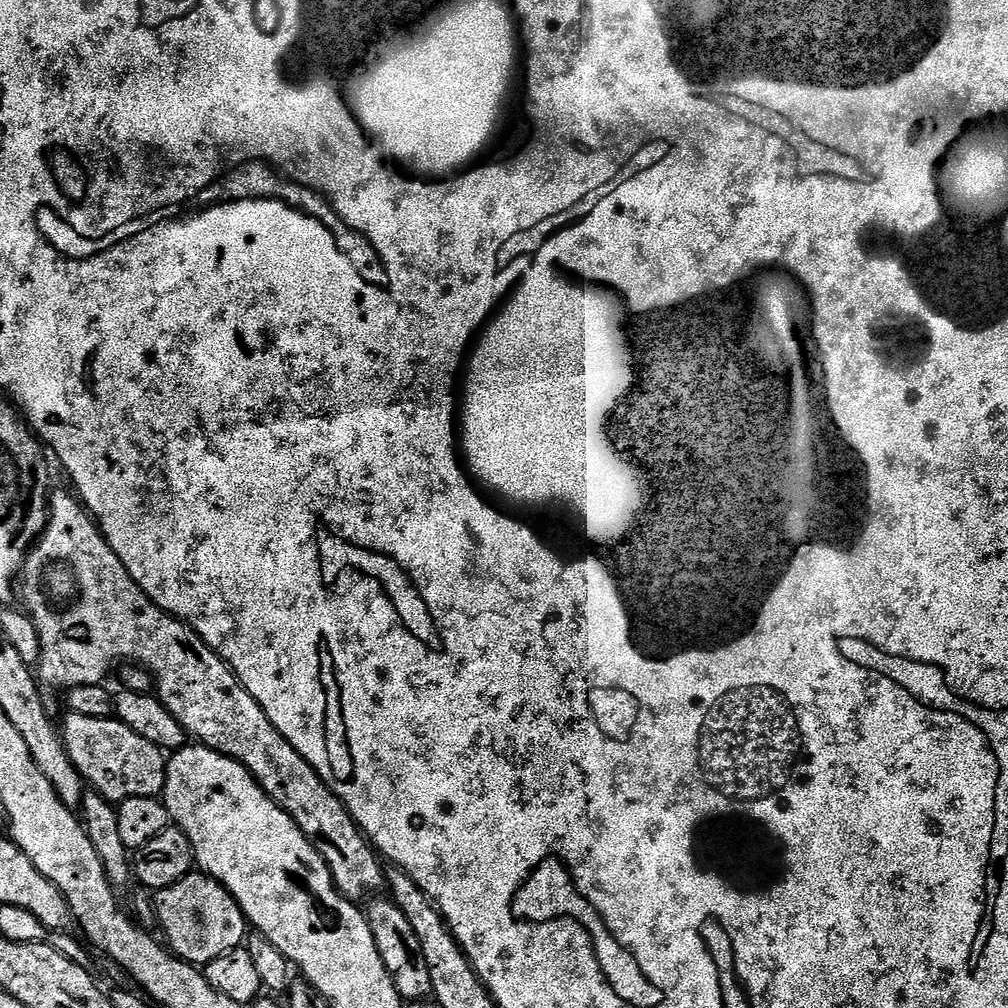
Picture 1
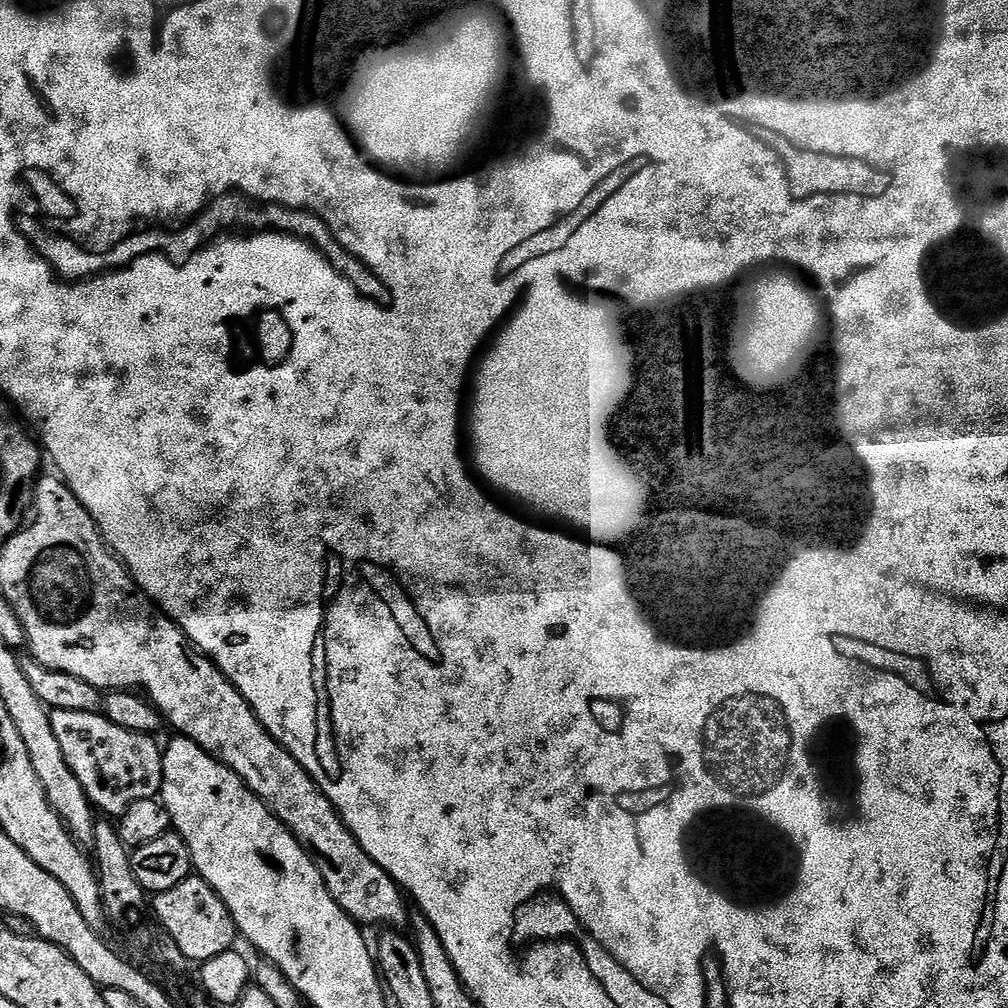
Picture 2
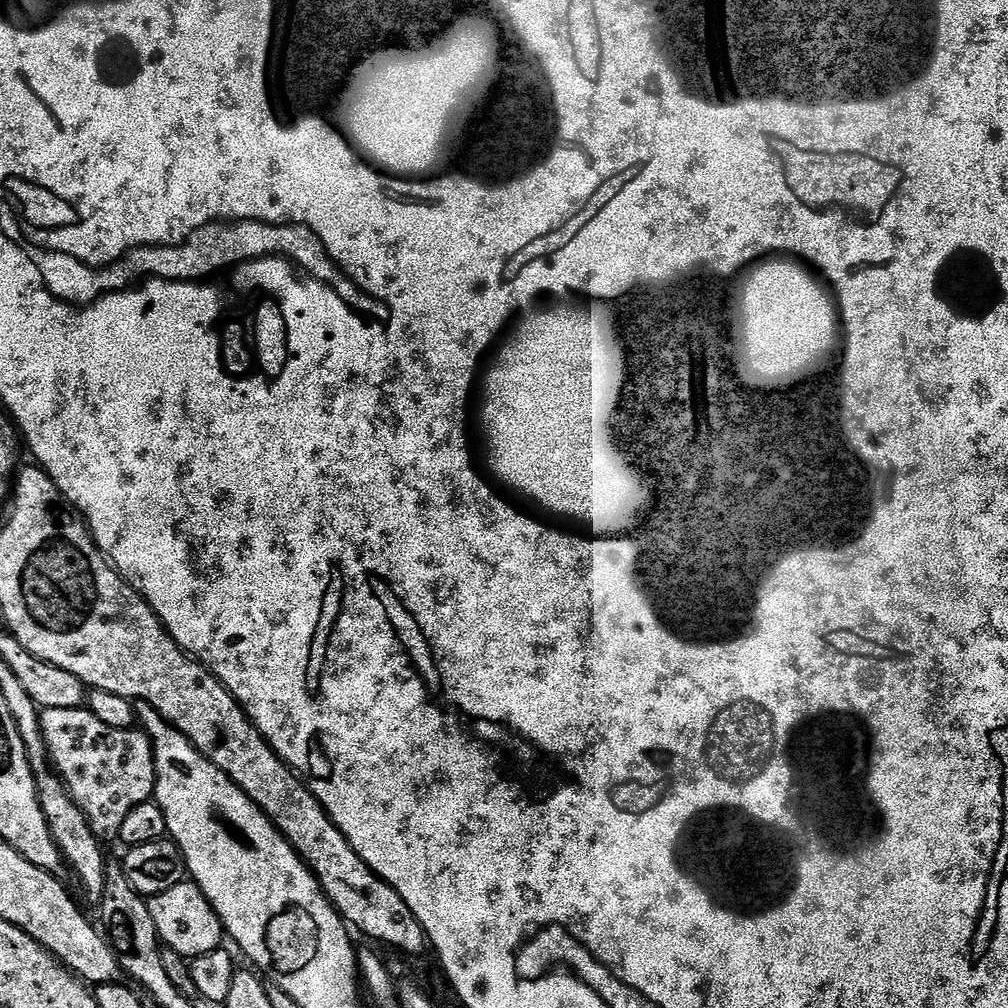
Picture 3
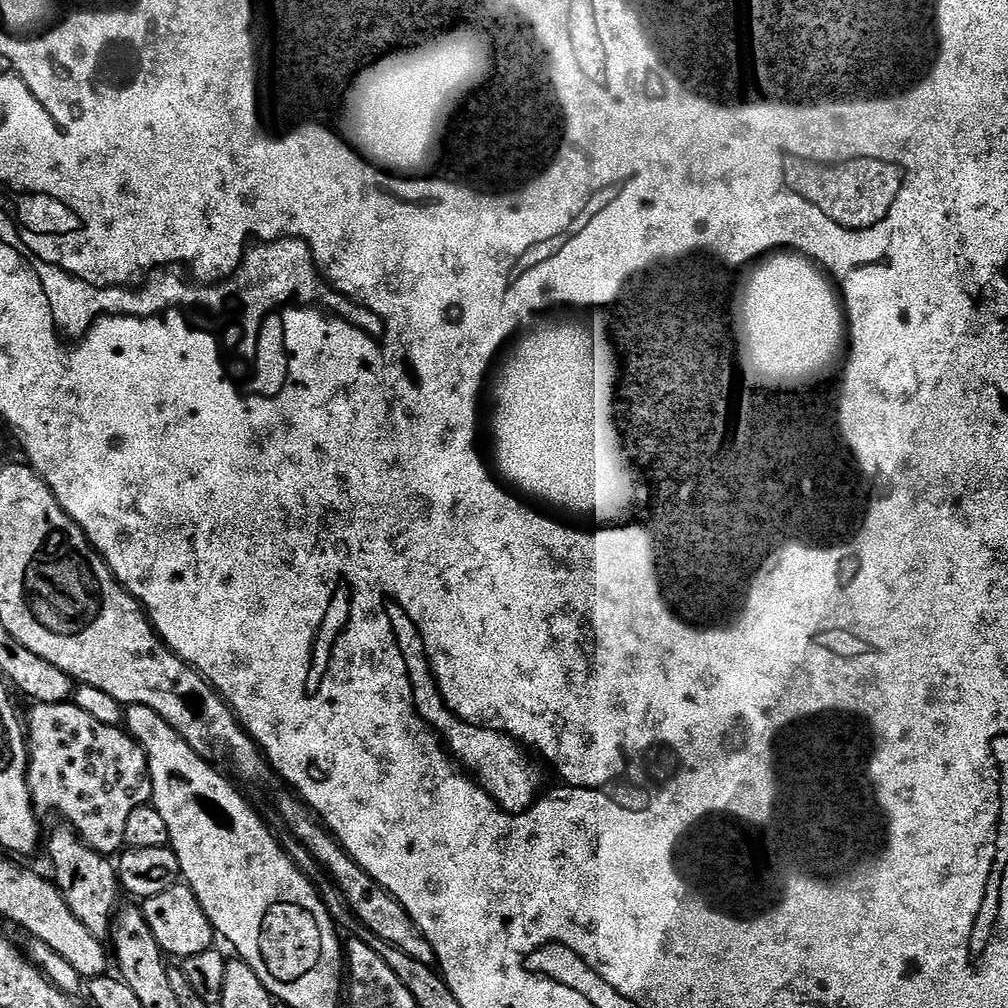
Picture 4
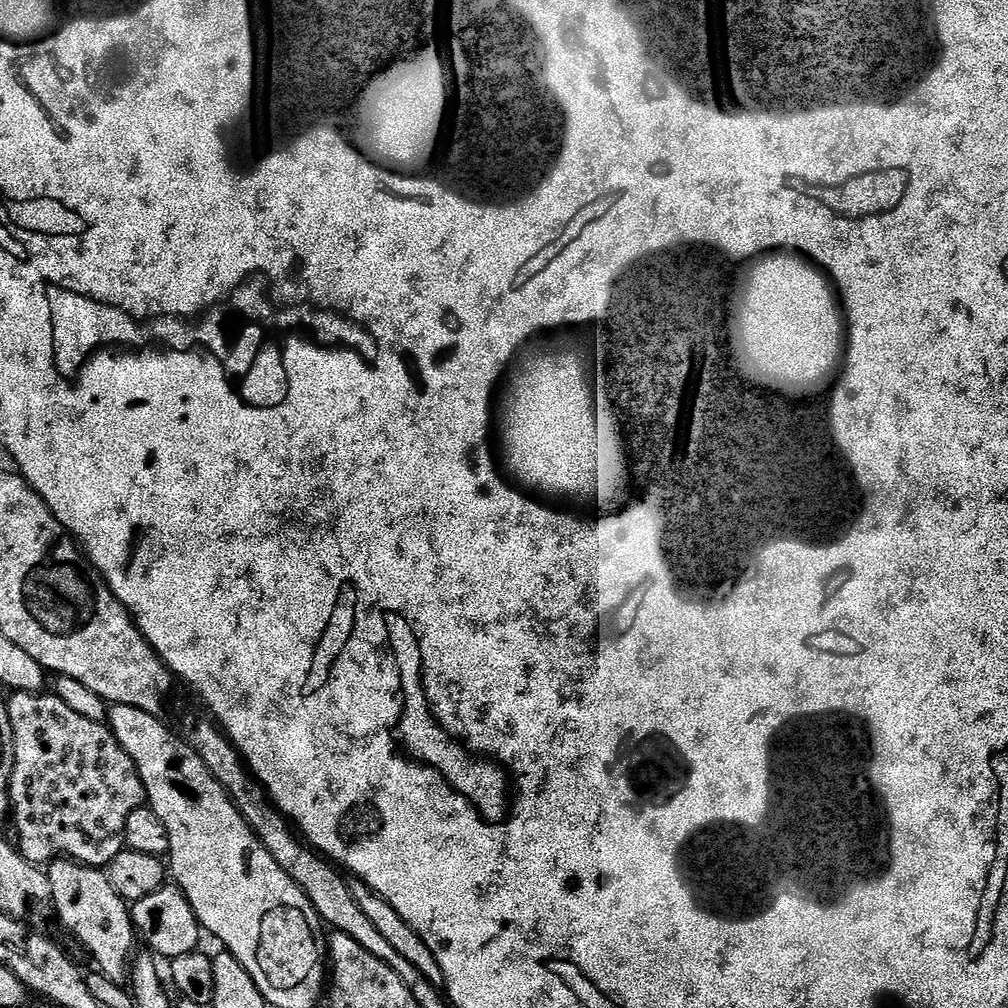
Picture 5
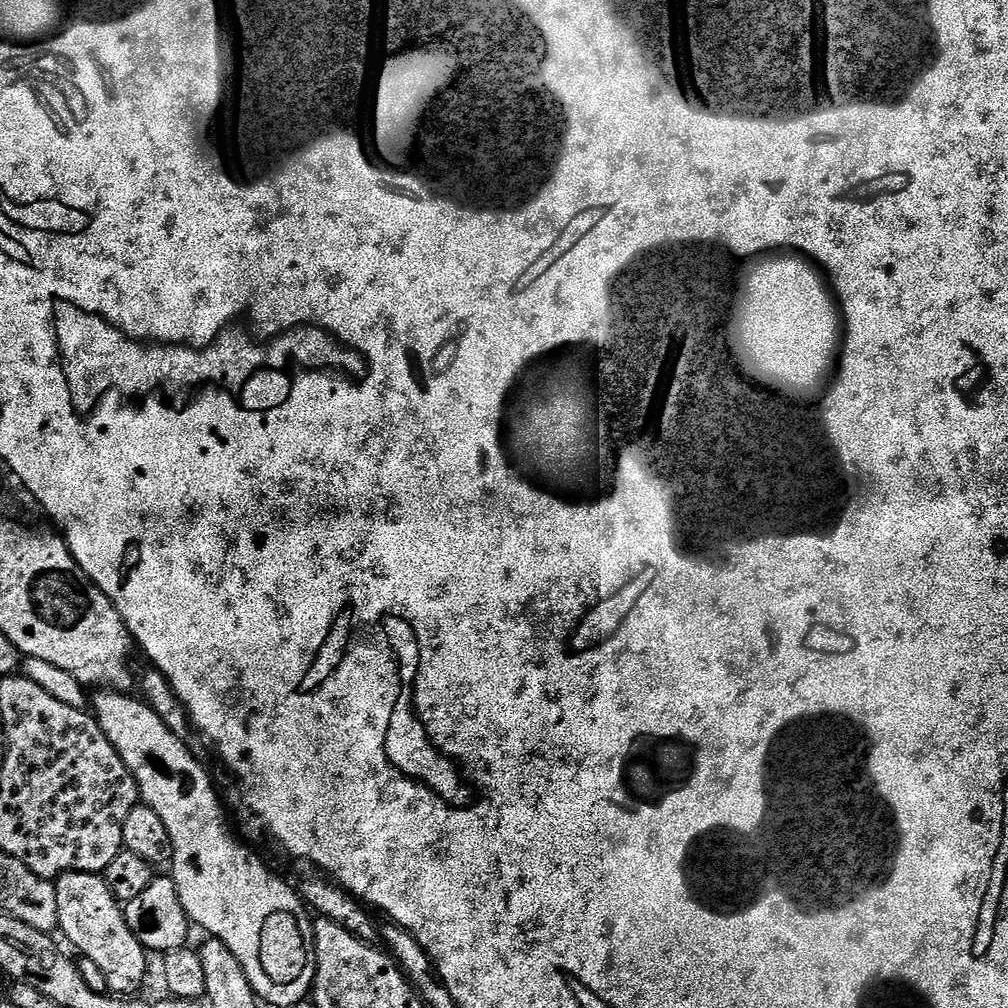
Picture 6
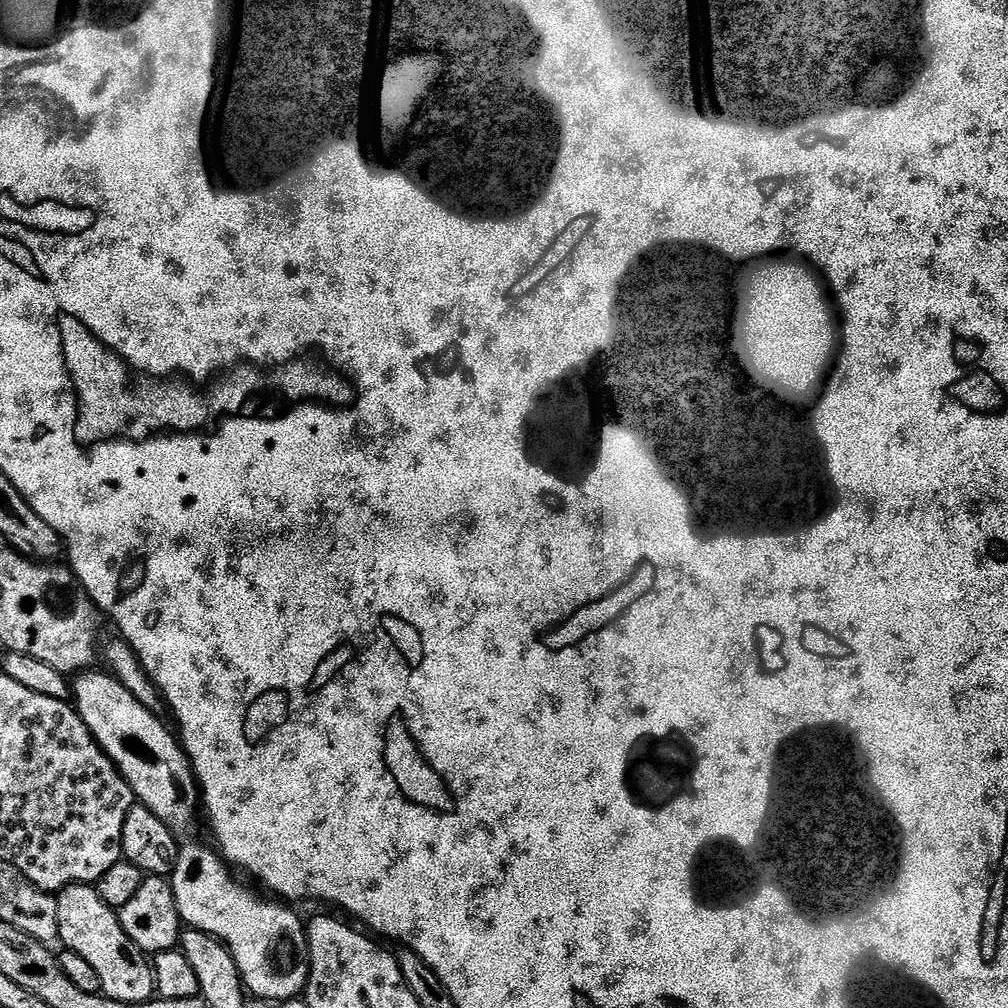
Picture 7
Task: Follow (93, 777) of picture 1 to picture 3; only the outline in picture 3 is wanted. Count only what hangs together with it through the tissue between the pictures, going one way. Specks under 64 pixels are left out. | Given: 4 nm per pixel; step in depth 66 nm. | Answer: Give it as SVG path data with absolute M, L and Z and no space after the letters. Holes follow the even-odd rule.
M87 707L70 710L43 709L40 713L40 725L55 771L60 773L73 802L80 807L82 814L86 814L92 833L101 842L115 841L122 830L122 822L126 822L126 814L130 814L134 806L147 804L155 797L156 759L151 738L135 727L114 730L114 726L98 722L98 718L88 711Z

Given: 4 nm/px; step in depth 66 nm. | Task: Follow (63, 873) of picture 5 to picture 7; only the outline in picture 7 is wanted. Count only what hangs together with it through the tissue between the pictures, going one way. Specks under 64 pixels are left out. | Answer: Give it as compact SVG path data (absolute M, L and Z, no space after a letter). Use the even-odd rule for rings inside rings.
M71 884L56 896L59 943L83 958L98 973L100 992L126 1006L142 1006L156 992L156 973L151 959L122 930L117 909L106 906L91 884Z

